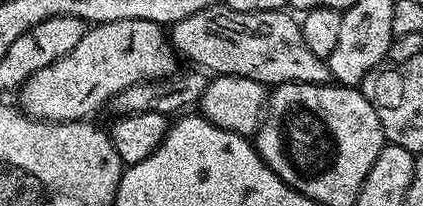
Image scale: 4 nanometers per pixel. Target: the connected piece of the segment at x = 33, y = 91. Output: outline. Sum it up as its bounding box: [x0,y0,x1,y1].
[18,19,177,123]

